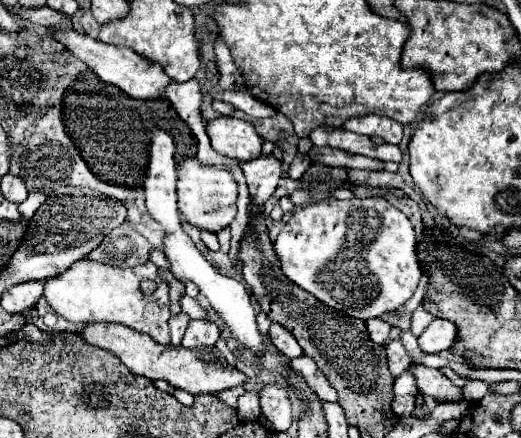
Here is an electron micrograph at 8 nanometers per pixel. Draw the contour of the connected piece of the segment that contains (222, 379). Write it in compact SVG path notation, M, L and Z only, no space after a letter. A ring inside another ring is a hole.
M92 323L82 329L82 337L86 343L102 347L112 351L132 373L142 375L146 379L164 379L174 387L180 387L192 395L202 395L202 393L220 393L226 389L240 387L248 381L248 377L238 371L236 367L228 365L228 361L222 357L222 353L216 347L196 347L196 349L186 349L182 345L160 345L152 341L152 337L132 331L130 327L124 325L114 325L114 323Z

